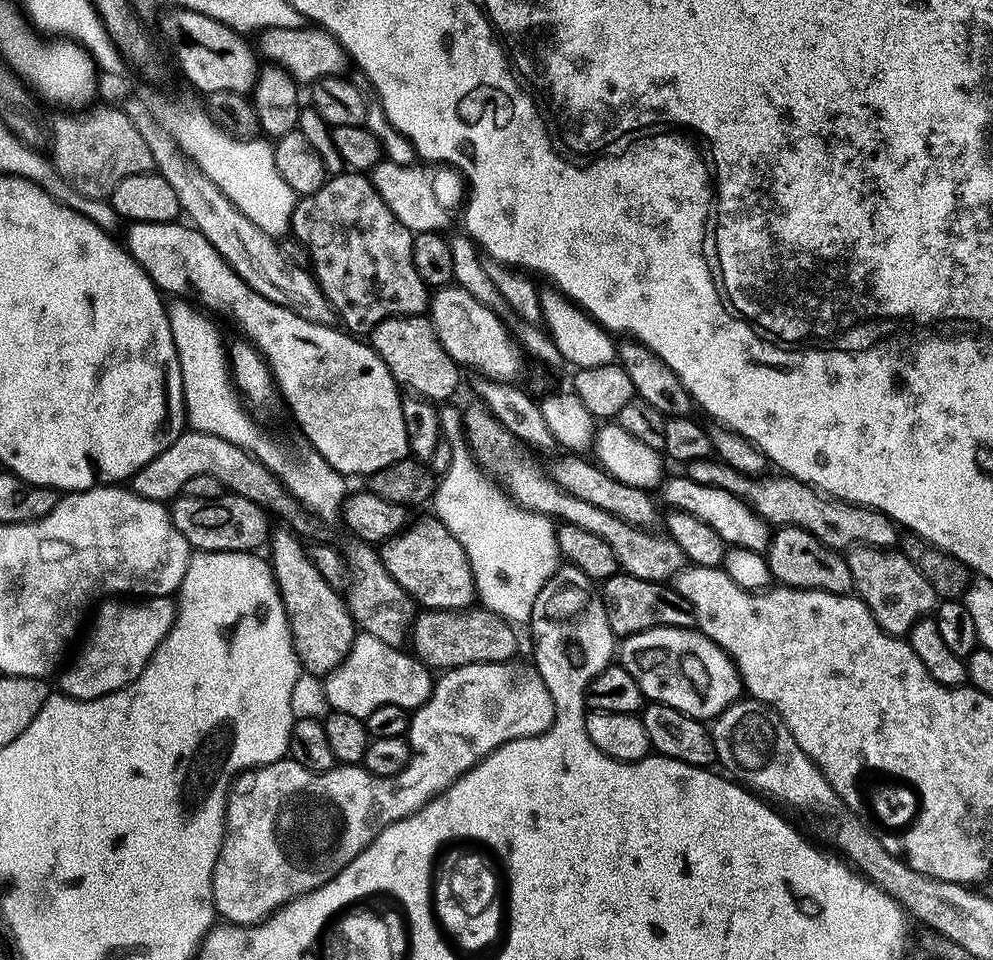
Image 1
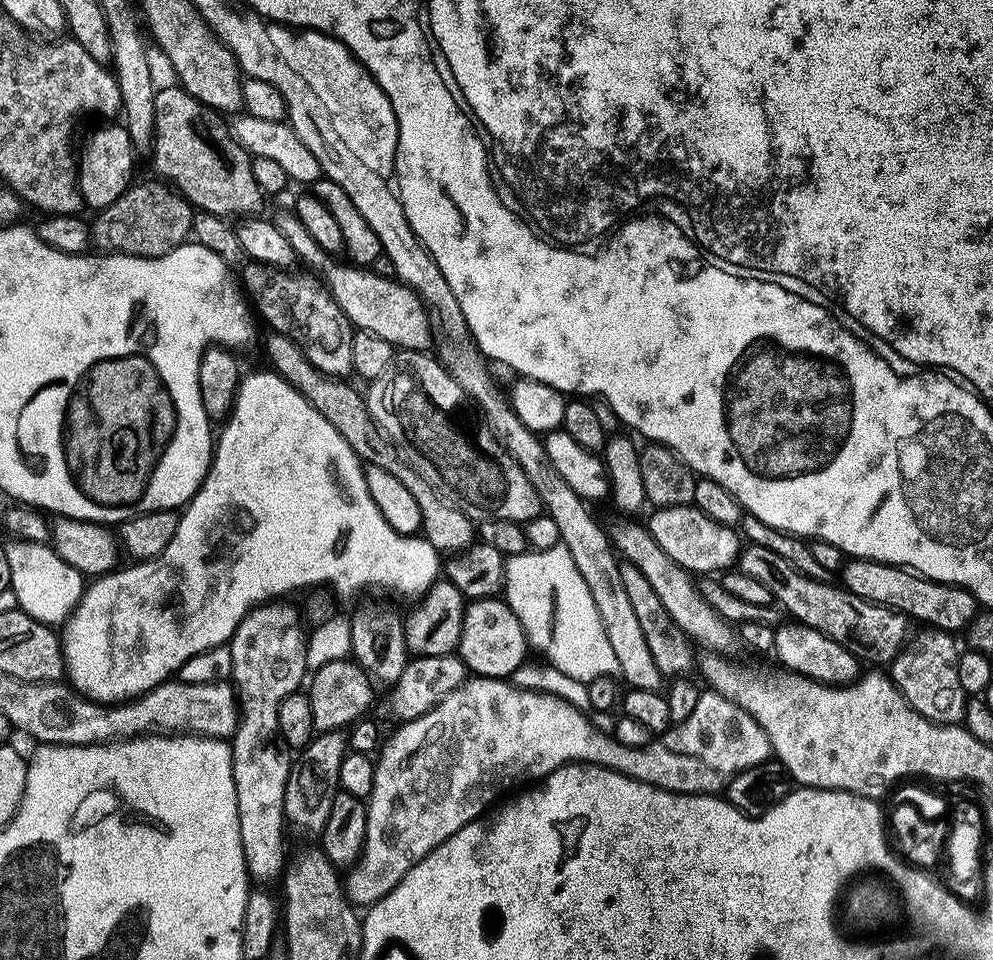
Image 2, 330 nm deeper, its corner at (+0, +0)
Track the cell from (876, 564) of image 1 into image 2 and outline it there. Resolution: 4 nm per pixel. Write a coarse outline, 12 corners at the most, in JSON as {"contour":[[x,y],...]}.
{"contour":[[941,633],[905,650],[888,674],[927,720],[957,724],[968,693],[960,649]]}

